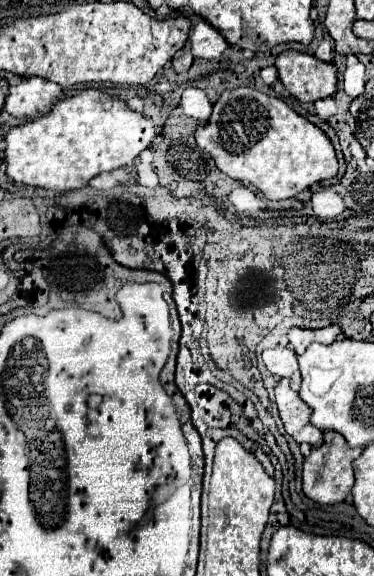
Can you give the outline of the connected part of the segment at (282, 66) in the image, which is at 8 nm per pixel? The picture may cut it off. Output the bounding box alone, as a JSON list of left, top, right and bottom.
[276,51,338,103]

